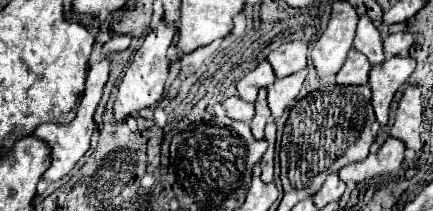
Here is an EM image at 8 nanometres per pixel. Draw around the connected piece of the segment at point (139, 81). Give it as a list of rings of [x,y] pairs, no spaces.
[[[161,22],[157,30],[151,30],[145,38],[145,42],[141,44],[141,48],[135,52],[133,56],[133,62],[131,66],[127,68],[125,76],[121,78],[121,84],[119,84],[119,96],[113,104],[113,114],[117,118],[117,122],[123,122],[127,116],[143,110],[143,108],[149,108],[149,106],[155,106],[161,96],[163,96],[163,86],[165,86],[165,80],[167,80],[167,74],[169,74],[169,58],[167,58],[167,48],[171,46],[171,40],[175,36],[175,30],[167,24],[167,22]]]

